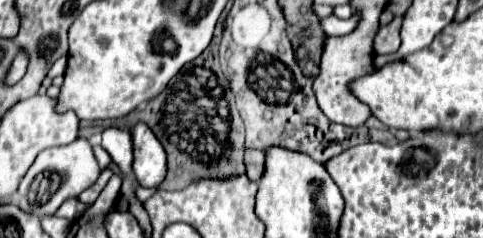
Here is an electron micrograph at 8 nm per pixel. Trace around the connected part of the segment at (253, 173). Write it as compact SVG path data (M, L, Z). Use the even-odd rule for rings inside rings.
M245 149L245 169L247 169L247 177L249 179L259 181L259 177L263 175L263 163L265 163L263 151Z

